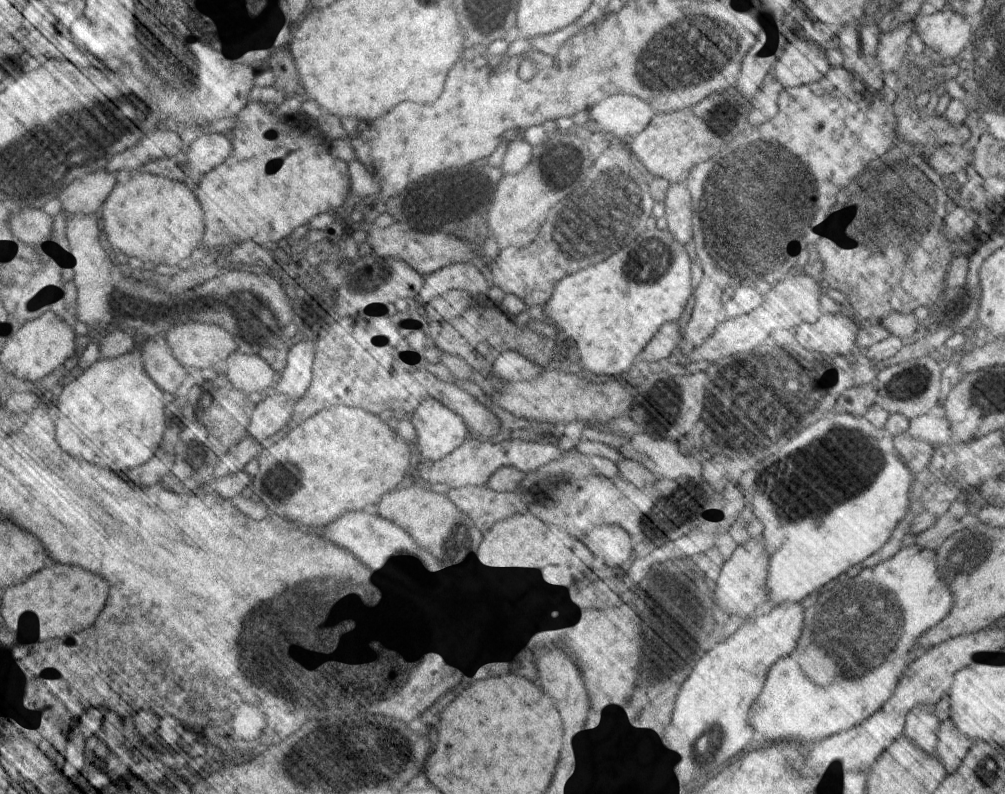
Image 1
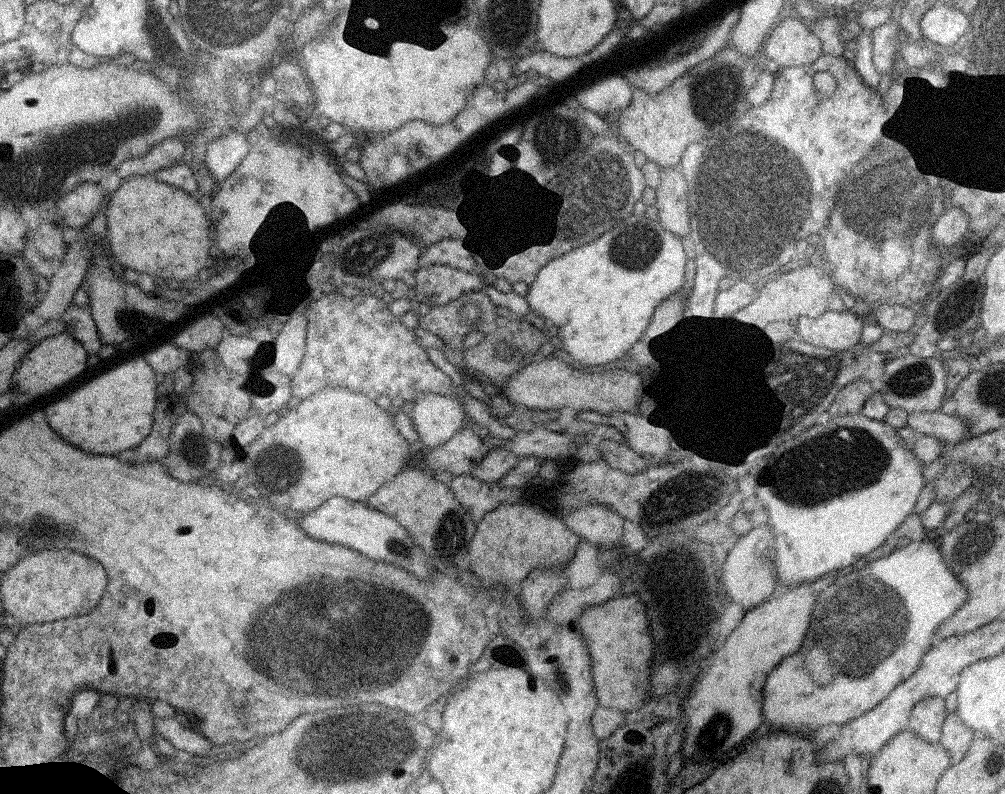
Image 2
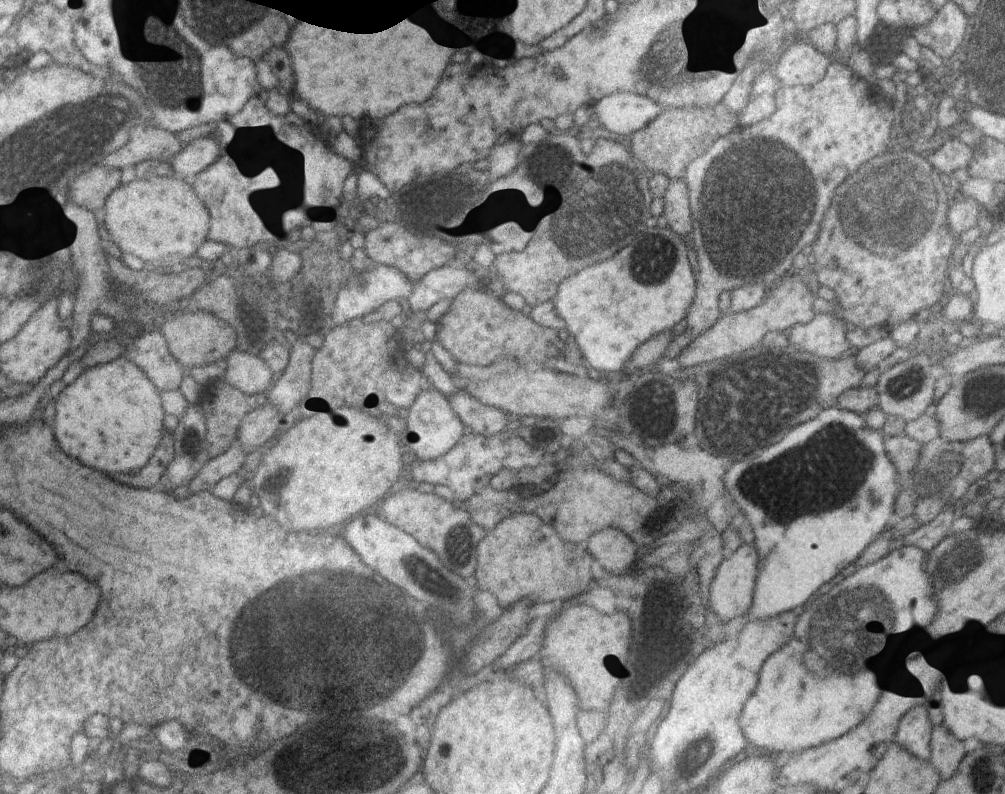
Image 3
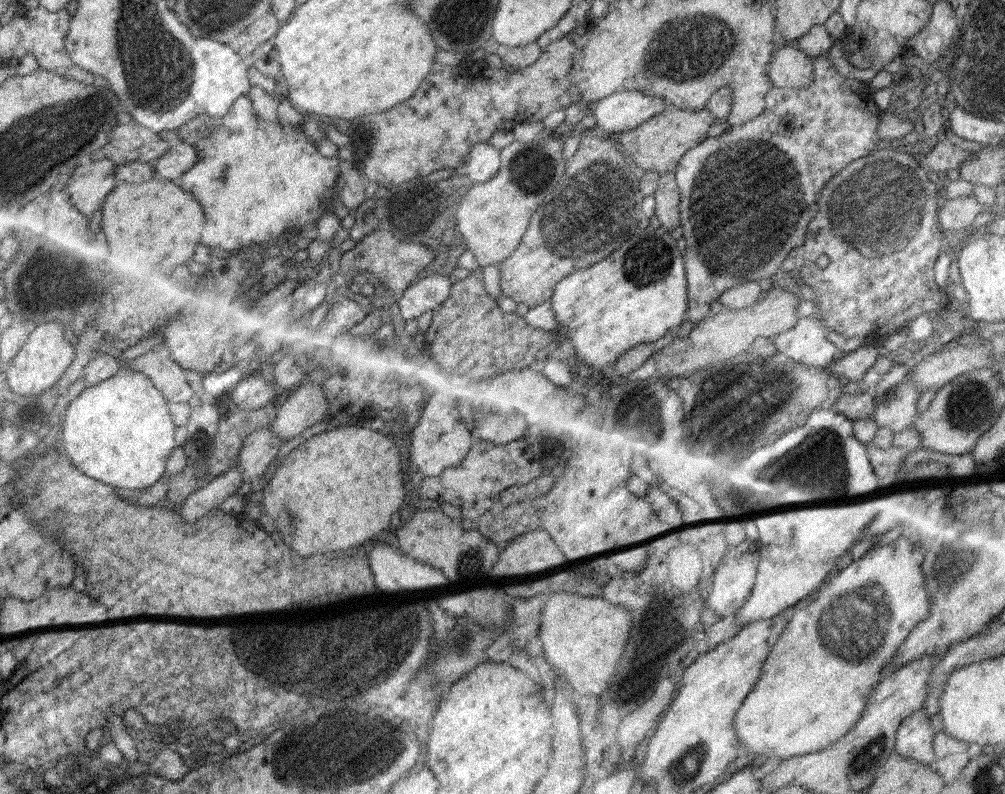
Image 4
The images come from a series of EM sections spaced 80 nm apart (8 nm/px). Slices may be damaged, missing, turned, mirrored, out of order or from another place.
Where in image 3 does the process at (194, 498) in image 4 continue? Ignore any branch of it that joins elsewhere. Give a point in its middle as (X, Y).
(230, 463)

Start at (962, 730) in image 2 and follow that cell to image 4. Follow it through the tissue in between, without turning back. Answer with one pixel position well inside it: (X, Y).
(951, 755)

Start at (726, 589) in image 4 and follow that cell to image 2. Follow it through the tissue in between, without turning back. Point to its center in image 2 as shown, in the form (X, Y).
(750, 577)

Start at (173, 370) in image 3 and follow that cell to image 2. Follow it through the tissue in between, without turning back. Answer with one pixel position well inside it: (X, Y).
(163, 356)

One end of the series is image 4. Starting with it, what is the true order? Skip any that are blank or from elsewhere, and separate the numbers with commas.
4, 3, 1, 2

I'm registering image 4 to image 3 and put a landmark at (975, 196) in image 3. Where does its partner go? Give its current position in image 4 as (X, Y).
(966, 199)

